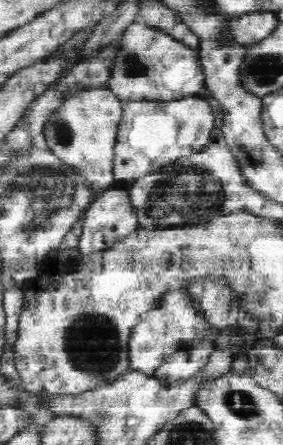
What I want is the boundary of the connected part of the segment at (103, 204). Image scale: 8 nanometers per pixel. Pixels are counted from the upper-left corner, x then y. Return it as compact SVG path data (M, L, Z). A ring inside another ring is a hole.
M115 185L100 194L95 194L92 204L84 212L84 230L78 246L81 256L106 250L139 228L140 218L137 210L141 208L132 203L132 198L134 197L130 195L130 190L120 190Z

